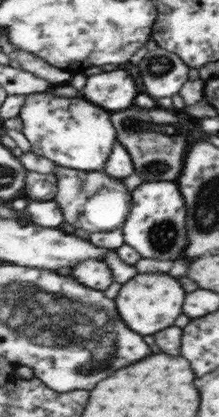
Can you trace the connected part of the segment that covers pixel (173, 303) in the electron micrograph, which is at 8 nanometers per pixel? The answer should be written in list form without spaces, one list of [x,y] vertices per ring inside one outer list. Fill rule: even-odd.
[[[143,273],[143,275],[135,275],[131,281],[121,284],[121,289],[115,297],[115,303],[119,303],[119,315],[132,332],[153,335],[157,334],[157,331],[173,325],[175,317],[181,315],[183,297],[185,297],[185,293],[179,287],[177,279],[173,279],[165,273],[155,273],[155,275]]]

